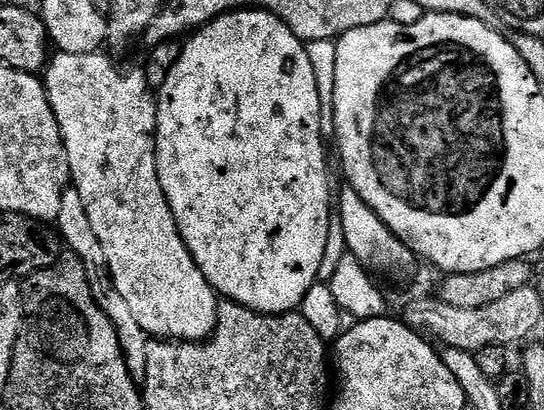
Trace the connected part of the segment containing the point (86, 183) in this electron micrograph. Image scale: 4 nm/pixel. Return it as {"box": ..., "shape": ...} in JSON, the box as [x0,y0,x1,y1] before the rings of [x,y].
{"box":[43,52,220,342],"shape":[[[104,52],[94,54],[61,54],[51,55],[50,61],[43,71],[44,90],[48,93],[50,108],[54,108],[54,116],[58,120],[58,128],[62,132],[62,140],[66,148],[66,156],[72,173],[71,185],[82,196],[82,204],[86,207],[86,216],[90,216],[90,224],[98,241],[102,243],[102,252],[106,252],[106,264],[110,264],[110,276],[118,293],[126,300],[130,313],[142,324],[144,331],[156,340],[171,340],[174,342],[203,342],[211,338],[216,330],[216,322],[220,318],[220,302],[215,290],[202,276],[198,264],[194,264],[194,256],[186,248],[182,236],[178,232],[178,224],[174,224],[174,212],[170,212],[170,204],[166,200],[166,192],[162,192],[162,184],[158,180],[158,164],[156,163],[156,98],[153,87],[149,86],[143,69],[123,70],[112,58],[107,58]]]}

